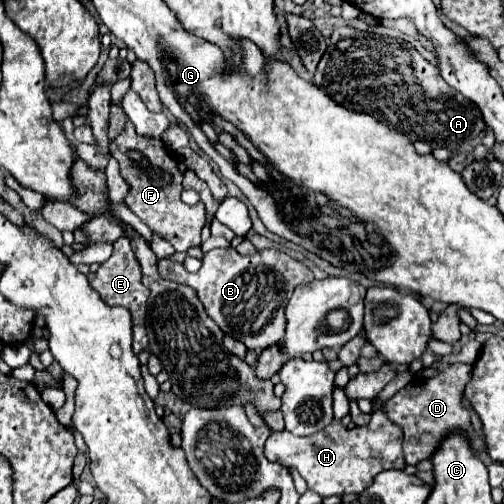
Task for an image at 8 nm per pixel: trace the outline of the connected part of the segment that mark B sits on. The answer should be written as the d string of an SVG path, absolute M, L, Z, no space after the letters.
M213 248L203 256L203 266L197 274L189 274L183 264L169 258L159 260L159 274L165 280L191 286L203 302L211 320L225 332L247 346L261 352L267 346L283 340L287 318L285 306L295 286L311 282L313 272L299 260L279 250L259 250L253 256L241 256L235 248Z

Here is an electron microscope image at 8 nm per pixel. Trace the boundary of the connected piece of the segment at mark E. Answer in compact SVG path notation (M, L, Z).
M119 238L113 242L113 254L107 262L101 264L97 270L95 280L91 280L91 286L99 292L105 304L109 306L125 306L131 312L133 318L133 350L141 352L147 348L147 332L145 332L145 308L147 308L147 296L149 290L141 282L141 268L137 258L133 256L133 250L129 246L127 238Z

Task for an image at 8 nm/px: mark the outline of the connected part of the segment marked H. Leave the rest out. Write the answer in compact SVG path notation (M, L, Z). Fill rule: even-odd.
M375 412L367 426L345 428L337 420L315 432L313 436L293 436L287 430L271 432L265 442L265 454L271 462L279 462L287 468L295 468L303 480L309 484L309 490L319 496L337 496L337 494L359 494L363 492L373 476L385 468L403 468L403 450L401 450L403 432L383 412Z

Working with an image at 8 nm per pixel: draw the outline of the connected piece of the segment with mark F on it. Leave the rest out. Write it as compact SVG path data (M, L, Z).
M131 120L125 122L125 130L111 142L109 150L111 156L119 162L121 176L129 184L125 204L131 208L131 212L139 216L153 232L169 240L177 252L185 252L191 246L199 246L201 228L205 224L205 206L203 202L189 206L181 200L183 172L179 170L177 156L161 140L139 136Z

